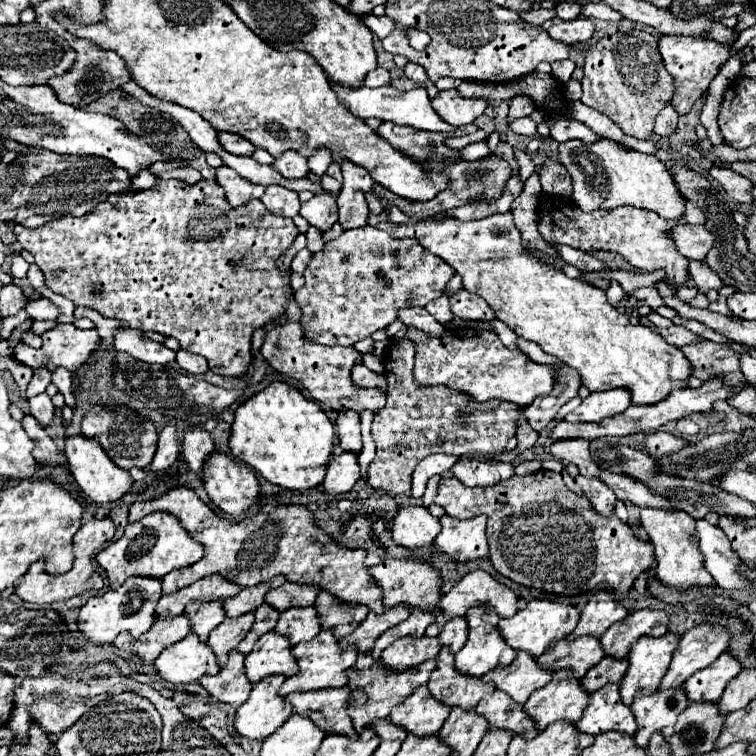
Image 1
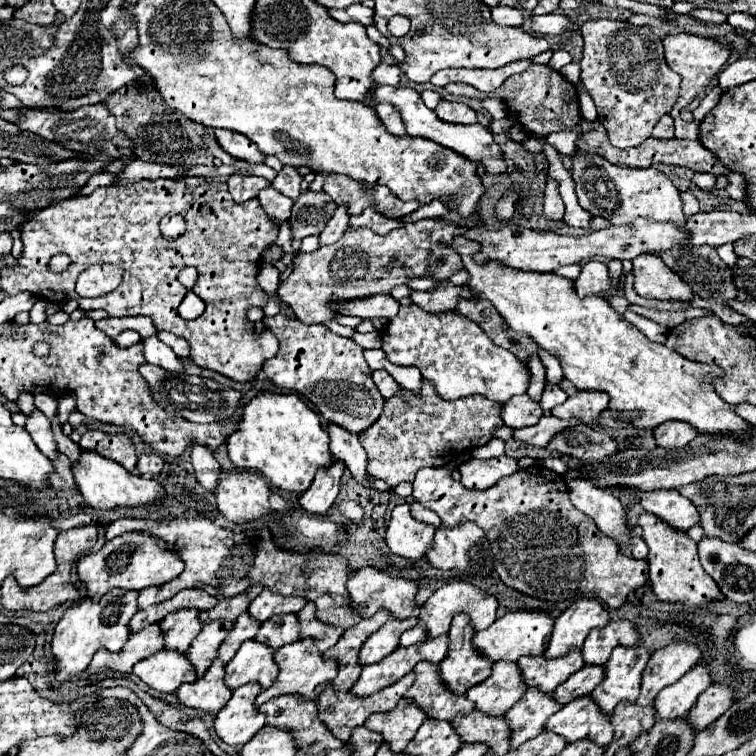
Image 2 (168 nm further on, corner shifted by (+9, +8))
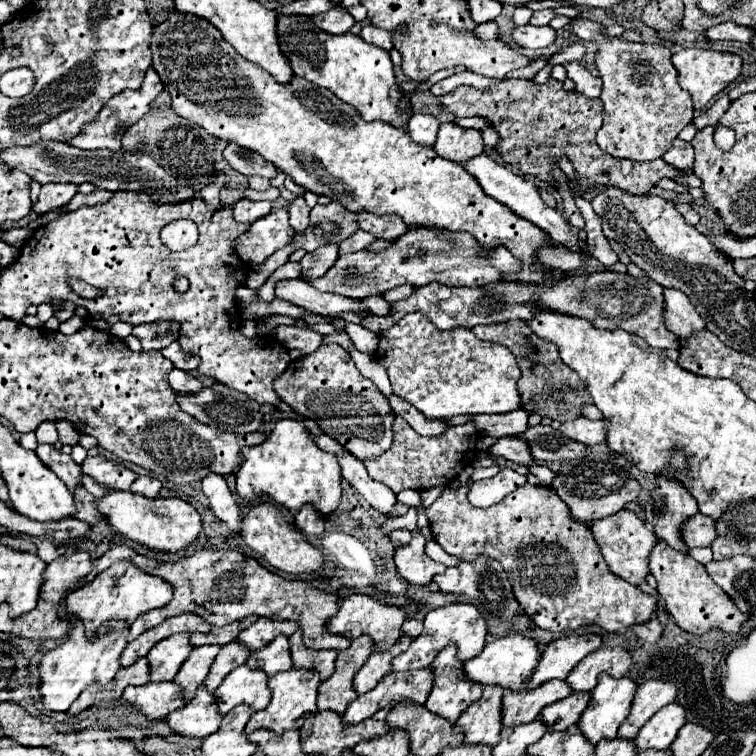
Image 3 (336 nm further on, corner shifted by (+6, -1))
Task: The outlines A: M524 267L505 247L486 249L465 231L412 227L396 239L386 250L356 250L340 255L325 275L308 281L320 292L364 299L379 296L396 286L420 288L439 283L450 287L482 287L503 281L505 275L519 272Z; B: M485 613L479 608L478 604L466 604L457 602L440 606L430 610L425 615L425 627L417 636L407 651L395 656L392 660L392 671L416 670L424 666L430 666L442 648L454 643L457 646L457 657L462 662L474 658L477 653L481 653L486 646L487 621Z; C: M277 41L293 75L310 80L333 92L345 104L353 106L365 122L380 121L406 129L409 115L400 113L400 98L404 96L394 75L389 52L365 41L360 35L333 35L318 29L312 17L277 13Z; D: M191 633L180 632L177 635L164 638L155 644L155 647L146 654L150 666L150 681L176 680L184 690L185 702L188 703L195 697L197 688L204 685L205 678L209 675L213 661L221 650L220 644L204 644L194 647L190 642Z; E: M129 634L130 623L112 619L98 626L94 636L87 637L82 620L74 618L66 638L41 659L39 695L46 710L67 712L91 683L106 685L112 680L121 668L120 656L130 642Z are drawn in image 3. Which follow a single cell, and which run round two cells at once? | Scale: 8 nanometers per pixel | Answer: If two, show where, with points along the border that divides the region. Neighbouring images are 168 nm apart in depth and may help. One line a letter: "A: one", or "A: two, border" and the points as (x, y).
A: one
B: one
C: one
D: two, border (194, 647), (176, 672), (175, 678)
E: one

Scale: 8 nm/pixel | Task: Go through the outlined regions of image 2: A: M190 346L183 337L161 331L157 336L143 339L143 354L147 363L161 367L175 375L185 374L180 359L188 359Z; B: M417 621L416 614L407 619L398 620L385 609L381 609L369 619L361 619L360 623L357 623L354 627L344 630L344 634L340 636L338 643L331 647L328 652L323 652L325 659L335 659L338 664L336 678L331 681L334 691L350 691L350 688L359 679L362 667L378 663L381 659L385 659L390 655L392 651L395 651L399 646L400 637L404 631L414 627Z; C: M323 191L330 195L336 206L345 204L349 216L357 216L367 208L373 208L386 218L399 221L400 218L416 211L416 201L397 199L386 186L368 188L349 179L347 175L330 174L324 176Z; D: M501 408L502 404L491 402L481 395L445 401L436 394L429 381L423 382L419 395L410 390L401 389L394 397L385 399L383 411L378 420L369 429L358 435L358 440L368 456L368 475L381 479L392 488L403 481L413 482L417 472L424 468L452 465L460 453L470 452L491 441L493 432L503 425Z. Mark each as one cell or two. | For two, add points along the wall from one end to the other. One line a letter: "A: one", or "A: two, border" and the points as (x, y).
A: two, border (156, 336), (168, 347), (180, 358)
B: two, border (391, 616), (361, 645), (357, 654), (357, 662), (361, 667)
C: one
D: one

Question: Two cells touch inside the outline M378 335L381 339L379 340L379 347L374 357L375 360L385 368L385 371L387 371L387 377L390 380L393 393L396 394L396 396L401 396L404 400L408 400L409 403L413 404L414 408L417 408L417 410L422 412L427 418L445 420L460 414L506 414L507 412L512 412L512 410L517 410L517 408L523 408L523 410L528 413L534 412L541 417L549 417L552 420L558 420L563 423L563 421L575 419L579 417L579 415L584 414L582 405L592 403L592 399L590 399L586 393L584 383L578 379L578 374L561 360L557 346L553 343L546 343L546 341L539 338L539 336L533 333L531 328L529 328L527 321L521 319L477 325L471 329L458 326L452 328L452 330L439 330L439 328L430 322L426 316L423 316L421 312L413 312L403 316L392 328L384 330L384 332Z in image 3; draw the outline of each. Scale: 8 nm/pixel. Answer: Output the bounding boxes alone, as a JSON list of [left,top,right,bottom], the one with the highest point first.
[[374,312,522,420],[470,319,592,421]]

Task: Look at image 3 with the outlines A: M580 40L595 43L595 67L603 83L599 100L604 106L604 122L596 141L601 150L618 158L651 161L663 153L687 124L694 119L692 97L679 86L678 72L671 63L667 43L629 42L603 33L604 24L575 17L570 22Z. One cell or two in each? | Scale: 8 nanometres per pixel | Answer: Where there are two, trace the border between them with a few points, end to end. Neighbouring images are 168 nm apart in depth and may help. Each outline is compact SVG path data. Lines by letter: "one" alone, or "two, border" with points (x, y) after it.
A: one

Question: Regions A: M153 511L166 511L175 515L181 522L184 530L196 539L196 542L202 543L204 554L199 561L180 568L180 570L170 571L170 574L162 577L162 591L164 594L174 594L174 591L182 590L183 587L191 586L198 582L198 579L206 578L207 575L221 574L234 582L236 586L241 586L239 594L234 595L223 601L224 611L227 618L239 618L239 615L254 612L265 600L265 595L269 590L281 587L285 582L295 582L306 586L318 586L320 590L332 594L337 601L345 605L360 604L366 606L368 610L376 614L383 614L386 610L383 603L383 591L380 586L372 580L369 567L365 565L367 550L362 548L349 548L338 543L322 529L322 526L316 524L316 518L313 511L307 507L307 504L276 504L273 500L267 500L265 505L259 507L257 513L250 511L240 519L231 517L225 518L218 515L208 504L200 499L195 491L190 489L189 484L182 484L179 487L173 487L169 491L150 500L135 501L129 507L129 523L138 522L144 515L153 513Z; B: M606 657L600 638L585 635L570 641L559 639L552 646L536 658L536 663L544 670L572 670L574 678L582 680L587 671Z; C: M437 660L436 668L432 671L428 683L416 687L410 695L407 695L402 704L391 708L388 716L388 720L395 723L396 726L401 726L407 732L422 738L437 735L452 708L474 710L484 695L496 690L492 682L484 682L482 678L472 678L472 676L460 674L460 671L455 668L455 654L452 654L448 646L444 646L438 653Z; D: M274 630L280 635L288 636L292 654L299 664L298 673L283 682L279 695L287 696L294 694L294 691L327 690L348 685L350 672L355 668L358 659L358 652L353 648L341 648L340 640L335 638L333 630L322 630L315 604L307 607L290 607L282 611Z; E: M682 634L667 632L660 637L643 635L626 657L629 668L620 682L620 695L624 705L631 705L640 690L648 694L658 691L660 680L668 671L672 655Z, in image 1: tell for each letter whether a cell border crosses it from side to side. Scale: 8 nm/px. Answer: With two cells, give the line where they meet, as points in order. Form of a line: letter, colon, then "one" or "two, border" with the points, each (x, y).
A: two, border (287, 581), (281, 574), (277, 574), (268, 580), (242, 588)
B: one
C: two, border (426, 685), (427, 691), (434, 698), (451, 708)
D: two, border (322, 630), (312, 638), (292, 646)
E: one

